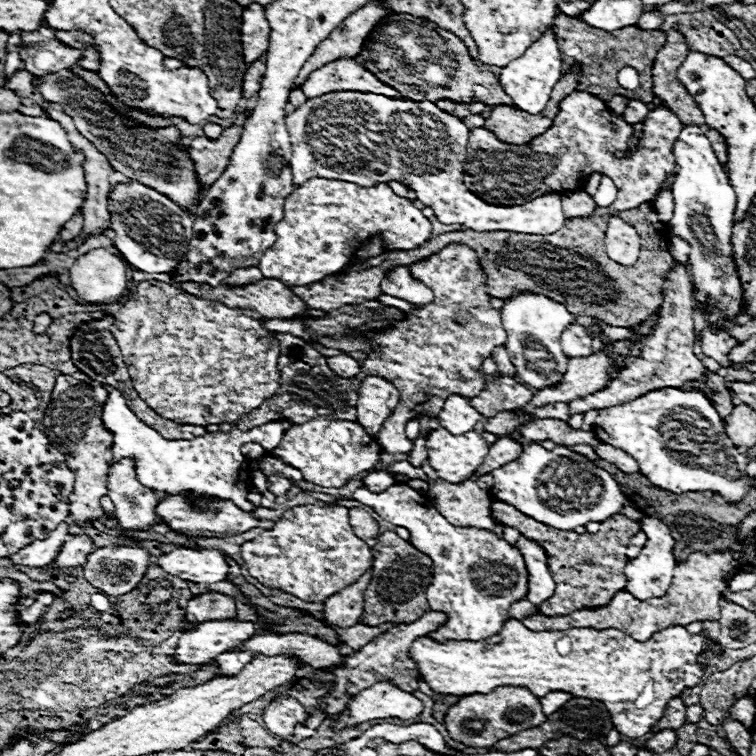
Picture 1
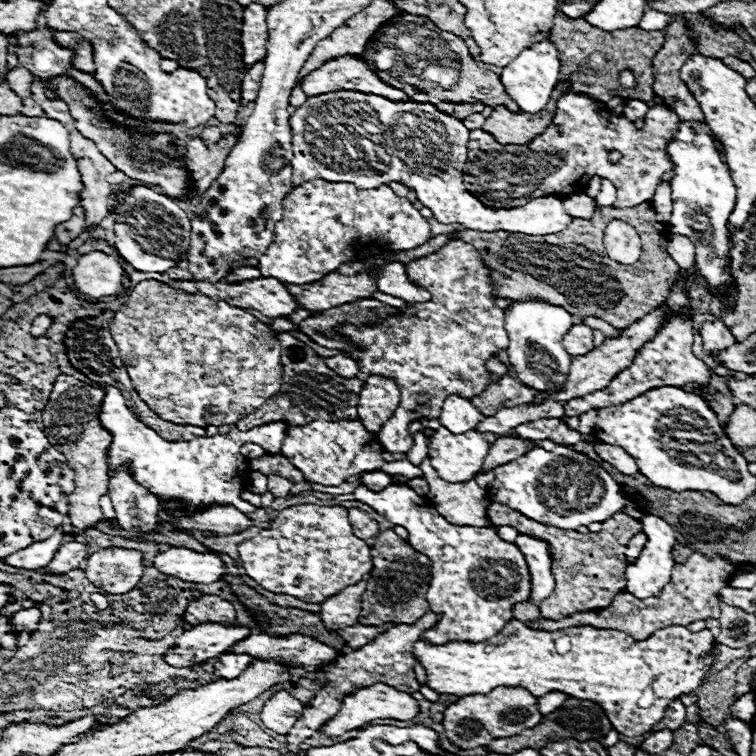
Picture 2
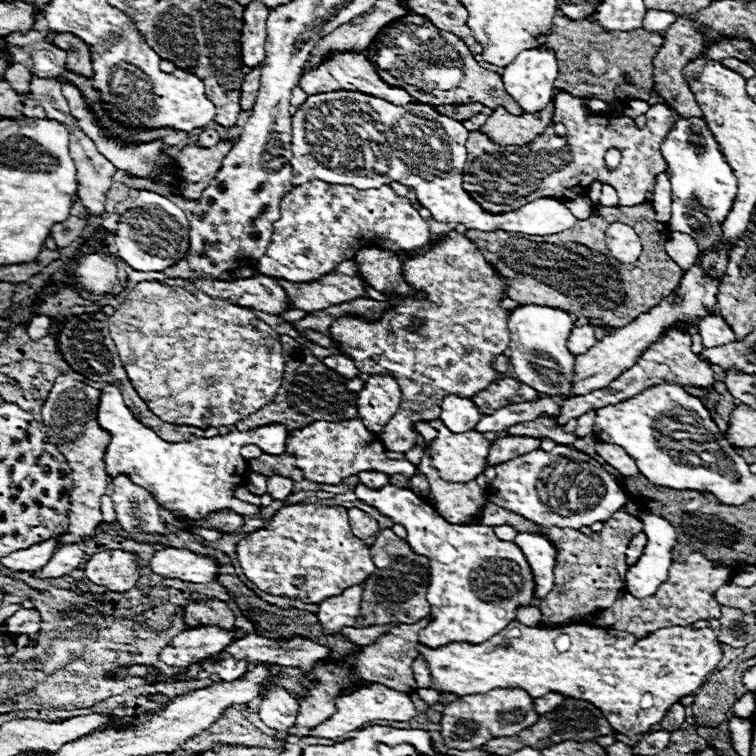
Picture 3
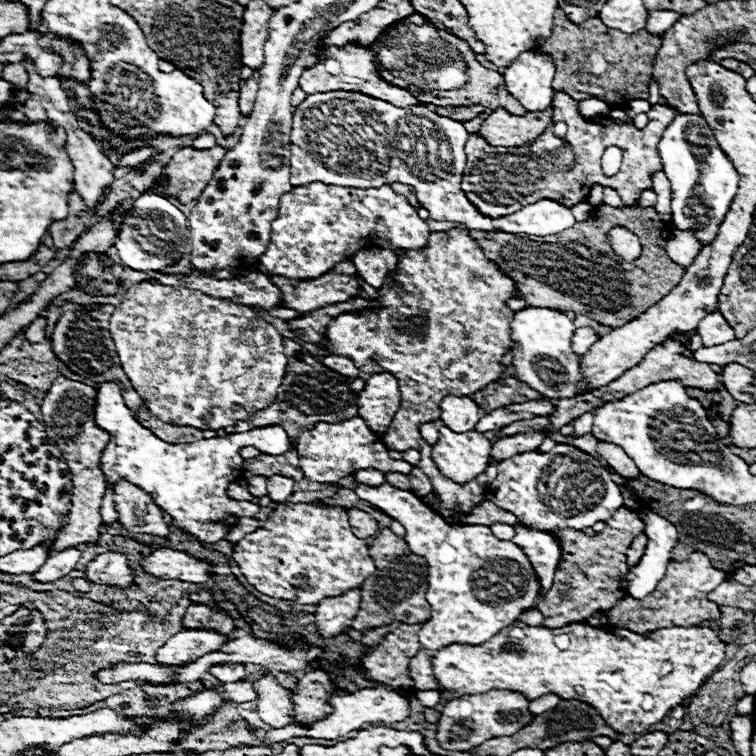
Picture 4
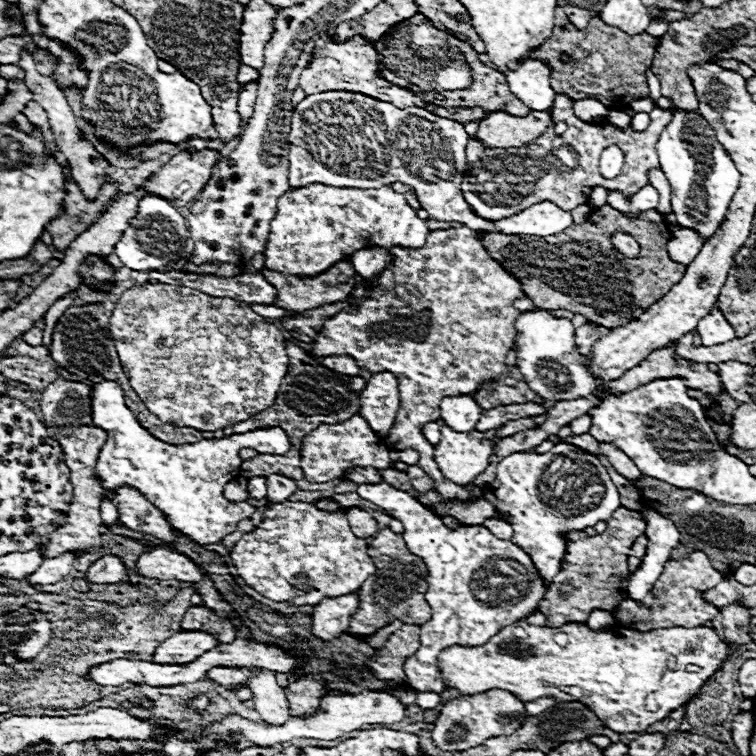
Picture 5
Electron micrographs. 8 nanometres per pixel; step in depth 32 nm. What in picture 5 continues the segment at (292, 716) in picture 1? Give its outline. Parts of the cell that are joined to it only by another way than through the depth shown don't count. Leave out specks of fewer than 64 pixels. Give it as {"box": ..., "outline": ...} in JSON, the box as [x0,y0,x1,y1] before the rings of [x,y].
{"box":[248,670,292,726],"outline":[[[254,670],[248,676],[248,686],[254,694],[254,708],[258,710],[260,718],[266,724],[282,726],[284,722],[288,722],[292,718],[286,692],[276,682],[276,678],[270,670]]]}

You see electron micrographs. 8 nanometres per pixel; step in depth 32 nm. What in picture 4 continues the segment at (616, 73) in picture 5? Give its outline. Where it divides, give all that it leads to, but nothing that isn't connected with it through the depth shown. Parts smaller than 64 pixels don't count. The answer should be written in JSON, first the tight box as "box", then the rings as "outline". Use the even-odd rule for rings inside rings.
{"box":[540,8,662,106],"outline":[[[556,8],[552,36],[546,38],[546,42],[540,46],[540,50],[546,54],[552,54],[552,58],[554,58],[556,78],[554,78],[552,86],[556,92],[566,92],[576,100],[598,98],[610,106],[624,106],[626,102],[636,100],[636,98],[648,100],[648,86],[650,86],[650,78],[652,78],[652,60],[660,48],[660,42],[662,42],[660,36],[650,34],[646,30],[640,30],[636,34],[624,34],[620,30],[610,30],[598,18],[590,18],[582,26],[578,26],[578,24],[570,22],[560,8]],[[594,50],[604,54],[604,58],[608,60],[608,66],[614,64],[622,74],[626,72],[626,76],[628,76],[628,98],[602,98],[608,92],[606,82],[600,76],[592,76],[584,70],[584,60]]]}

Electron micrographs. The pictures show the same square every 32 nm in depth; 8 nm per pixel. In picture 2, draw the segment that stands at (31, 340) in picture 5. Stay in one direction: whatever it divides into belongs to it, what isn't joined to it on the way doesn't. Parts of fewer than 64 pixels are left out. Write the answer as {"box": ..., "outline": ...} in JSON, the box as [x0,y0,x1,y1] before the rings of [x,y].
{"box":[30,314,52,336],"outline":[[[46,314],[36,316],[34,322],[32,322],[32,330],[30,330],[32,336],[42,336],[50,328],[50,324],[52,324],[52,318],[50,316],[46,316]]]}

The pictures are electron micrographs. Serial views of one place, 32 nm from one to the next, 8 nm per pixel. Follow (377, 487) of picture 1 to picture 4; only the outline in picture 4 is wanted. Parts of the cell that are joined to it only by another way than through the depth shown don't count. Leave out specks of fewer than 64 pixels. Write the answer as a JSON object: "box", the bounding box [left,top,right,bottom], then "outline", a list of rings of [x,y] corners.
{"box":[354,470,386,486],"outline":[[[358,470],[356,474],[354,474],[354,478],[356,478],[356,482],[360,482],[360,484],[368,484],[368,486],[382,486],[384,482],[386,482],[386,478],[384,478],[384,474],[382,472],[378,472],[378,470]]]}

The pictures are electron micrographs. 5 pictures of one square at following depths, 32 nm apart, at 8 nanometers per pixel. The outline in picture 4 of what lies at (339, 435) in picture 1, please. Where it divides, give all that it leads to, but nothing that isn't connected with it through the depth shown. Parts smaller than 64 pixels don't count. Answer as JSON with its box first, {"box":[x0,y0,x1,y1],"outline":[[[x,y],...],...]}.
{"box":[290,416,412,484],"outline":[[[354,416],[338,424],[318,422],[312,430],[304,430],[296,440],[292,440],[290,448],[298,452],[298,466],[304,472],[304,478],[320,484],[338,484],[338,480],[354,474],[356,470],[366,468],[402,474],[412,472],[412,464],[398,464],[396,460],[388,458],[388,448],[382,444],[380,436],[364,424],[360,416]]]}

